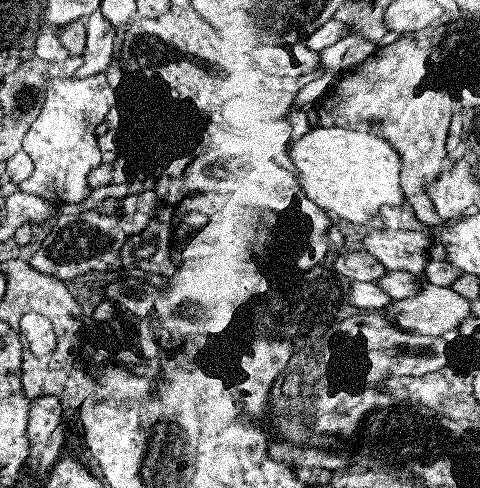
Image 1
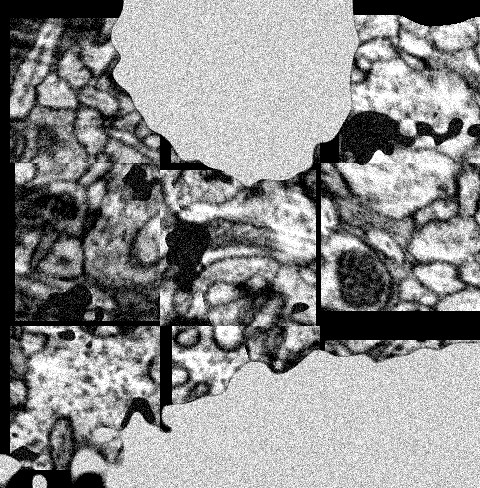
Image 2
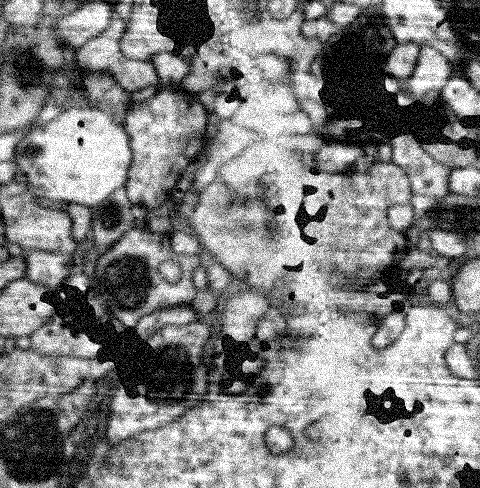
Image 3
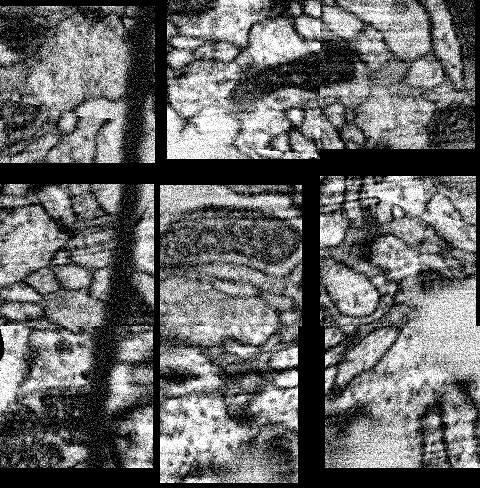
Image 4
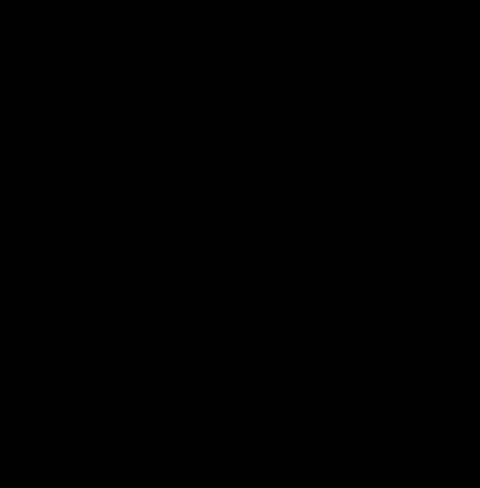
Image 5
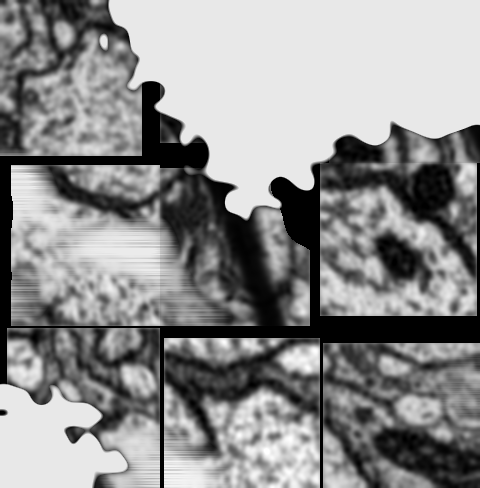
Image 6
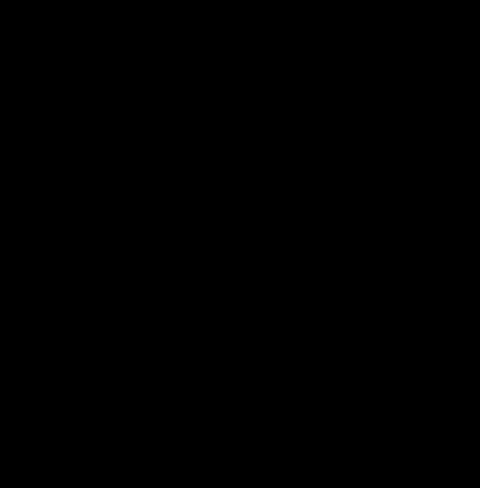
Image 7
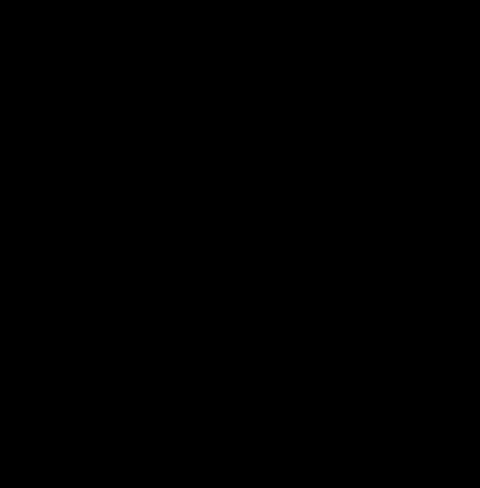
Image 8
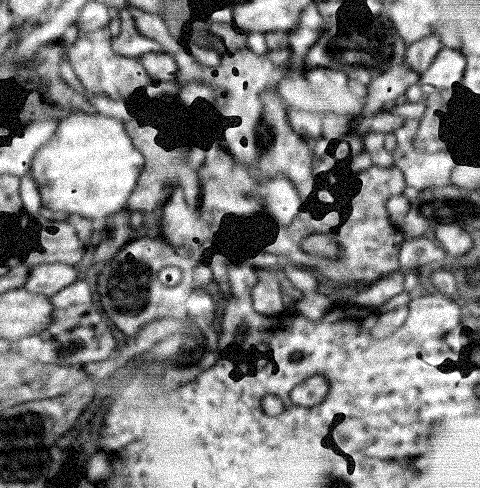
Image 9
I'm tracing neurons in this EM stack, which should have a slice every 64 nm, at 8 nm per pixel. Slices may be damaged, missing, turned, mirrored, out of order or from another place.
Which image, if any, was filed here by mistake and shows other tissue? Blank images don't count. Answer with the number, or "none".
6

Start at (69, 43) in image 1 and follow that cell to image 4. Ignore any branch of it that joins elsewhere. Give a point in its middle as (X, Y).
(393, 74)

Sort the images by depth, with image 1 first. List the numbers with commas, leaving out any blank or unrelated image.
1, 4, 2, 9, 3

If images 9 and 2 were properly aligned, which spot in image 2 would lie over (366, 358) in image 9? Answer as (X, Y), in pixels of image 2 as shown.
(115, 353)

